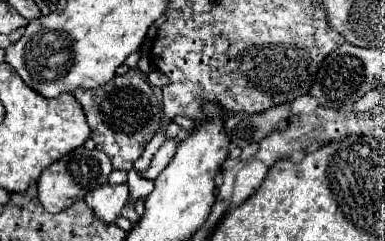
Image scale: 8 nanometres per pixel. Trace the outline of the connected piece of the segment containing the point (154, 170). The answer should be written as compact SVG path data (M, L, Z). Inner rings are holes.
M169 138L169 140L165 140L163 144L161 144L161 148L155 152L155 156L153 156L153 160L151 160L151 166L149 166L149 170L147 172L143 172L141 176L143 178L149 178L149 180L155 180L157 176L159 176L159 172L169 164L169 160L173 158L173 154L175 154L175 148L177 148L177 144L179 144L181 140L179 138Z

